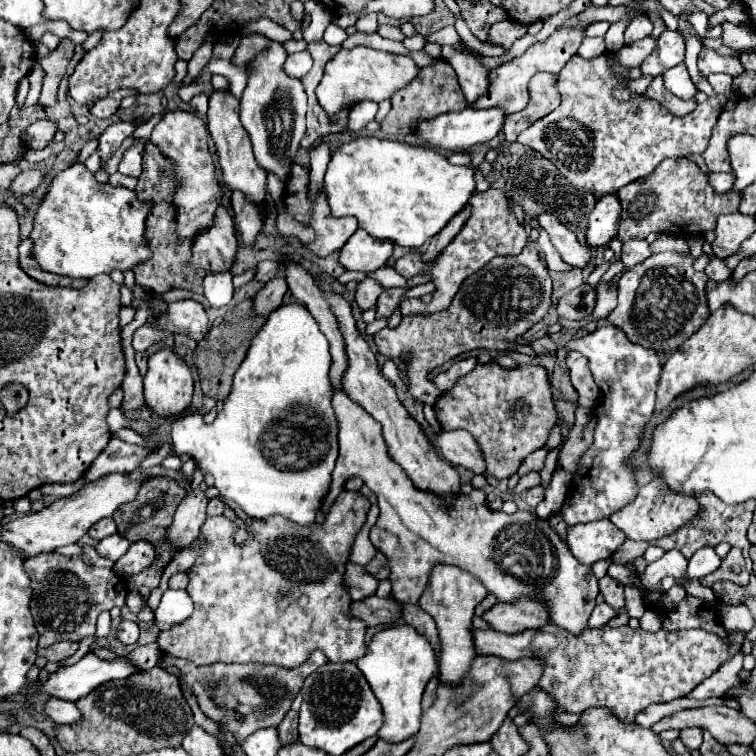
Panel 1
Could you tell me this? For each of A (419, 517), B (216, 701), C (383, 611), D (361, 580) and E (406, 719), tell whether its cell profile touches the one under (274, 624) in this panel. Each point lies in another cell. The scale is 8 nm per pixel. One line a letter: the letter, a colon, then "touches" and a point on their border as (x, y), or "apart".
A: touches (333, 500)
B: touches (248, 662)
C: touches (357, 617)
D: touches (345, 584)
E: touches (362, 655)

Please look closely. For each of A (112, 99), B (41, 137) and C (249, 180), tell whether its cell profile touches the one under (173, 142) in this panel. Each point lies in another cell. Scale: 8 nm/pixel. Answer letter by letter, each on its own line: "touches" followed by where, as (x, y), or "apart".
A: apart
B: apart
C: touches (207, 126)

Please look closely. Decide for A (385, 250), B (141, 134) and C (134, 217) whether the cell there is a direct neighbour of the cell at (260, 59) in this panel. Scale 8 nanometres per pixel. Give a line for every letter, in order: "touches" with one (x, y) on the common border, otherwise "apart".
A: apart
B: apart
C: apart

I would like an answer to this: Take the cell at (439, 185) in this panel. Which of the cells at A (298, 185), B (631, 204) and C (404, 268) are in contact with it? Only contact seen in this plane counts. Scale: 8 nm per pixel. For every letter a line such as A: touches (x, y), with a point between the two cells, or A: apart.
A: touches (336, 215)
B: apart
C: touches (414, 248)

